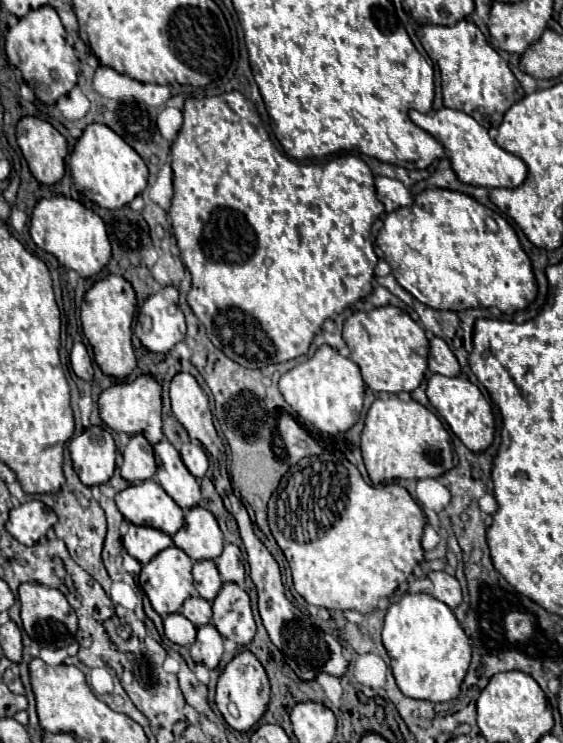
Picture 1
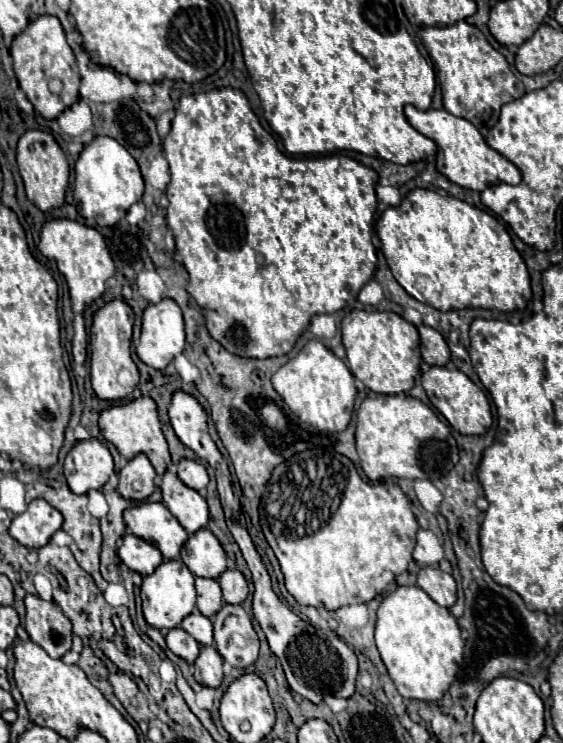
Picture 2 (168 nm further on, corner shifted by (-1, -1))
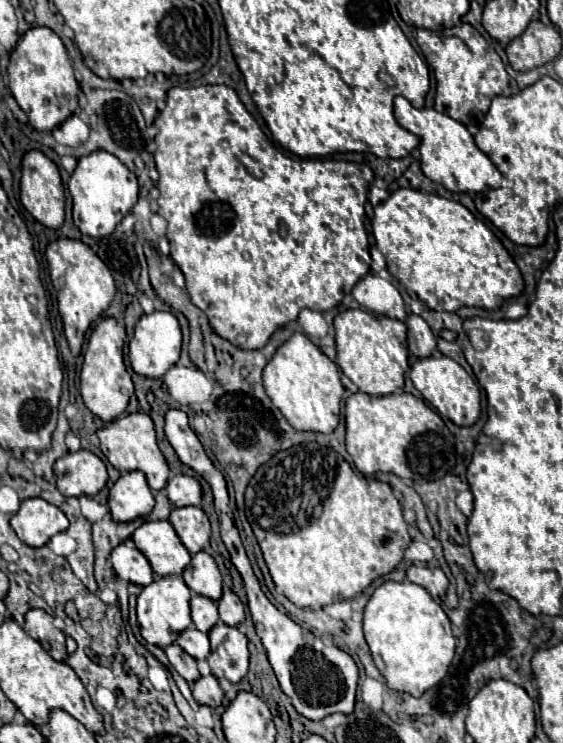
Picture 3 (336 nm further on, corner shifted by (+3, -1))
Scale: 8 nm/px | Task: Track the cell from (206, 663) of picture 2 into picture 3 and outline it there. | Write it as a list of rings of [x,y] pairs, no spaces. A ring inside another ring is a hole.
[[[210,674],[210,676],[202,676],[200,680],[196,680],[196,684],[192,684],[192,694],[194,694],[194,700],[198,704],[204,704],[204,706],[210,706],[210,708],[216,708],[222,704],[222,698],[224,698],[224,692],[218,684],[218,680]]]

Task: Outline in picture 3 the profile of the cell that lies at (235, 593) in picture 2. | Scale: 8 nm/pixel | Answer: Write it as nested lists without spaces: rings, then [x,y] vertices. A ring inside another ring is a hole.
[[[232,590],[224,592],[222,598],[218,600],[218,612],[220,612],[220,622],[224,622],[226,626],[238,628],[244,622],[244,606]]]

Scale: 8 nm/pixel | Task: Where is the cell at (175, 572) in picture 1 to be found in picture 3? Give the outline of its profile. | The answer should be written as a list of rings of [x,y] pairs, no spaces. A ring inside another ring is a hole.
[[[166,576],[166,578],[156,578],[152,584],[144,586],[144,590],[138,596],[138,626],[140,626],[140,636],[158,648],[166,648],[176,642],[176,638],[192,624],[190,620],[190,590],[184,584],[182,578],[178,576]]]

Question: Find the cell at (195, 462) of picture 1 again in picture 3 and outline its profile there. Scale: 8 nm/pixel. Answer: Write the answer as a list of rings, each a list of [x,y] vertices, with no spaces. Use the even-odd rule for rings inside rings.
[[[174,476],[168,486],[168,498],[172,502],[174,508],[182,508],[182,506],[198,506],[200,504],[200,484],[192,478],[192,476]]]

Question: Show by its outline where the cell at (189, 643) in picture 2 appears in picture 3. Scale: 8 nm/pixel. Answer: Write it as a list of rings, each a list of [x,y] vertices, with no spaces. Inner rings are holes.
[[[178,644],[168,646],[164,652],[166,652],[170,664],[174,666],[174,670],[176,670],[188,684],[194,684],[194,682],[200,678],[200,672],[198,672],[198,668],[196,668],[196,660],[192,660],[192,656],[188,656],[186,652],[180,652],[180,646],[178,646]]]

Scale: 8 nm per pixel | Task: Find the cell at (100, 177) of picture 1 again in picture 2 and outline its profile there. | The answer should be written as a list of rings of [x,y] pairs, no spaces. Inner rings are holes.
[[[96,136],[90,144],[84,146],[74,164],[74,174],[74,198],[80,206],[78,212],[90,224],[94,218],[98,226],[114,226],[144,194],[144,180],[136,160],[122,144],[110,136]]]

